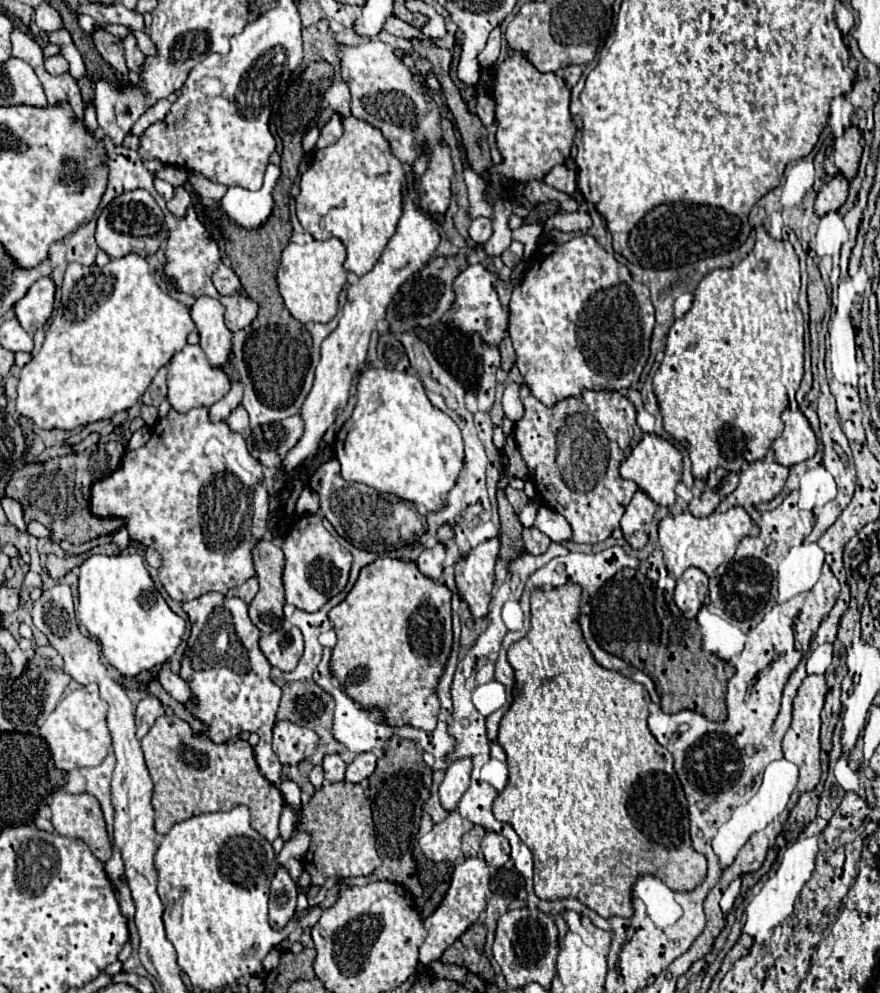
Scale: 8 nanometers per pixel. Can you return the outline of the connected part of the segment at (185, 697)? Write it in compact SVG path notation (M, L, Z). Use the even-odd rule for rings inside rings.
M162 665L160 673L158 673L158 681L166 689L166 693L172 695L178 703L192 703L194 701L190 685L180 675L172 673L168 665Z

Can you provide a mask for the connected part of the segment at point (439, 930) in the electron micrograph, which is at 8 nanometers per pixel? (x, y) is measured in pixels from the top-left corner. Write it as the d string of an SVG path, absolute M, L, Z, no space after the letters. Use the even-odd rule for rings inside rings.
M470 857L464 859L460 865L454 867L452 881L448 887L448 893L444 895L442 903L436 907L432 915L428 915L422 925L428 931L428 937L424 945L420 947L420 963L428 965L430 961L440 959L440 955L470 927L478 921L480 913L486 909L486 903L490 899L490 873L488 865L480 857Z

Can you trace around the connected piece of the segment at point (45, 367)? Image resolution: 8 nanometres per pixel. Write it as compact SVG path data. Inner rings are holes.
M136 253L112 259L102 269L80 263L68 265L60 307L52 315L46 341L40 353L20 369L16 411L32 419L40 429L72 431L100 419L112 419L116 413L136 405L158 369L186 345L188 333L194 331L190 309L164 293L158 283L160 275Z

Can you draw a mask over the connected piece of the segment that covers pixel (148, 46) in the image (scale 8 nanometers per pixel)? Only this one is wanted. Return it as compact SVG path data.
M132 31L134 39L136 39L136 45L138 49L144 53L144 55L154 55L154 45L150 43L150 37L144 33L144 31Z

